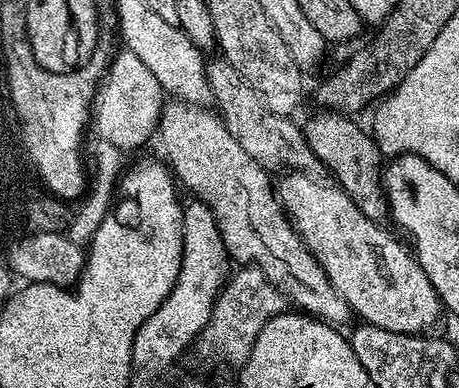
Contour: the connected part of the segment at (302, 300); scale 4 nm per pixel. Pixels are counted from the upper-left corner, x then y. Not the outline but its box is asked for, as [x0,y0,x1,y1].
[157,100,349,323]

